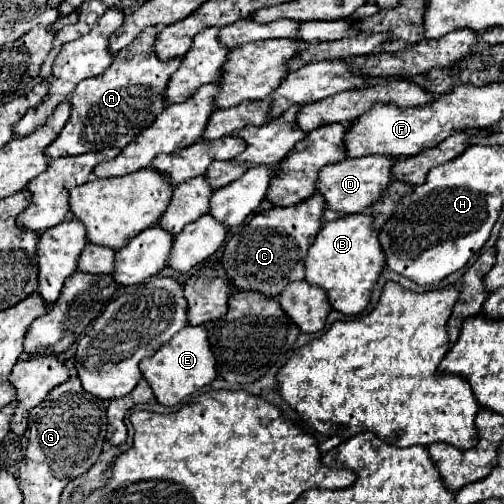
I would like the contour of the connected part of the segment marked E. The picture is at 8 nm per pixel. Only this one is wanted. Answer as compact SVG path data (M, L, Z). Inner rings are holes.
M200 325L184 327L182 331L178 331L178 335L174 335L174 339L170 339L170 343L162 345L152 357L146 357L140 363L140 371L142 379L146 379L148 385L152 387L156 401L166 407L174 407L186 395L192 395L200 387L212 383L216 379L216 365L206 329Z

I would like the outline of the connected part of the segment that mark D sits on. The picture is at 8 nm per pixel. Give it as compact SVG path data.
M370 155L370 157L358 157L358 159L344 159L334 165L326 165L320 171L316 191L324 197L324 207L338 211L338 213L362 213L370 203L374 203L382 191L392 183L392 163L394 157L384 157L384 155Z

